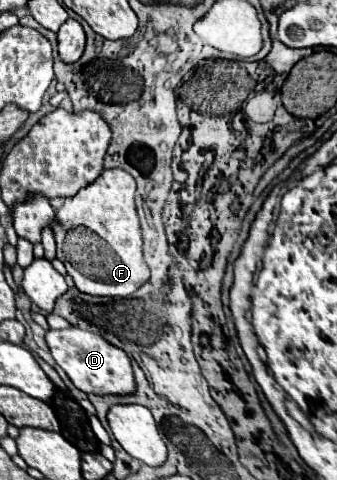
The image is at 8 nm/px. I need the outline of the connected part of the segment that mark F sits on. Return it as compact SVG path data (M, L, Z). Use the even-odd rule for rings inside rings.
M104 169L96 181L88 183L76 195L66 197L64 205L56 211L50 229L56 237L58 259L64 263L68 275L80 291L104 297L128 297L150 277L150 271L142 259L142 237L134 207L134 193L136 181L130 173L124 169Z

